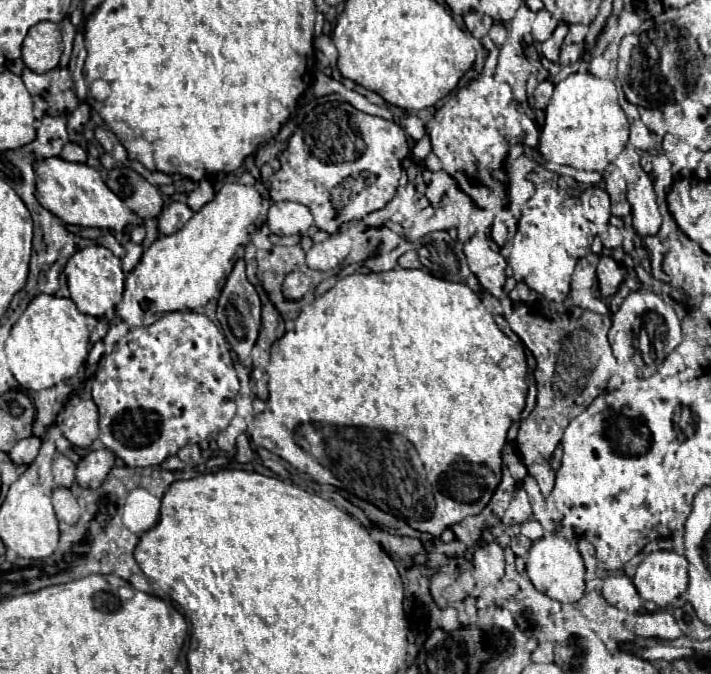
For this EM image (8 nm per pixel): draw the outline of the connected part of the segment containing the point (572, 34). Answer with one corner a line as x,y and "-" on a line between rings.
572,24
570,28
568,28
568,36
566,36
566,44
582,44
584,42
584,38
586,38
586,34
588,34
588,28
586,26
580,26
580,24

